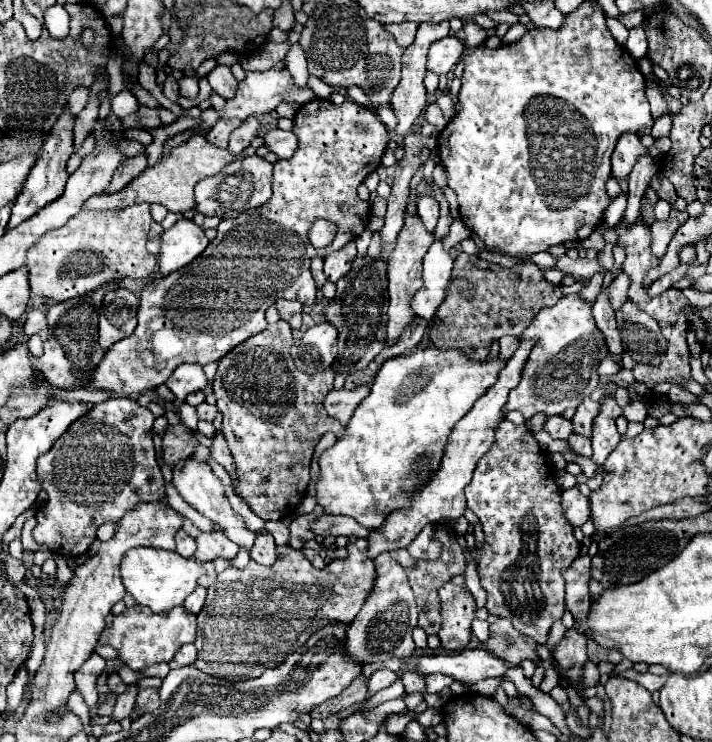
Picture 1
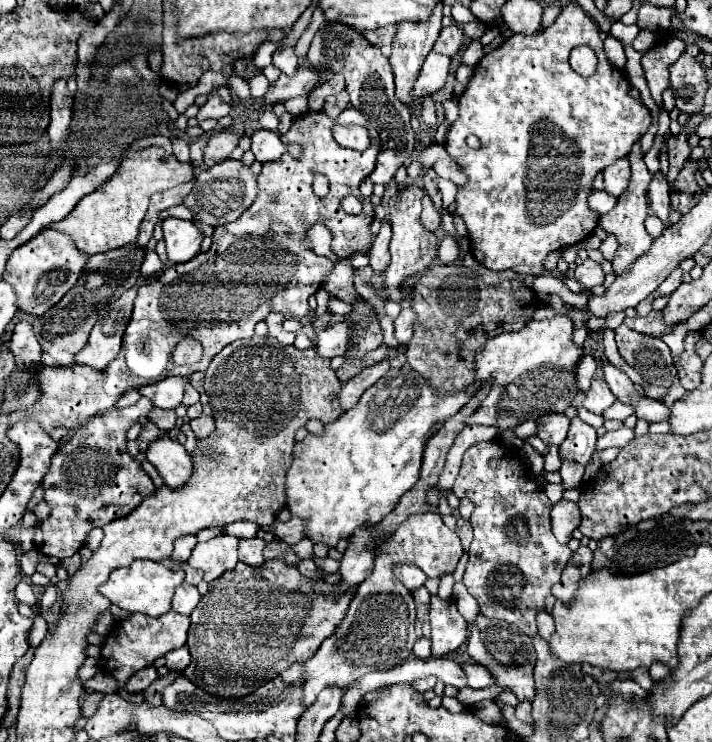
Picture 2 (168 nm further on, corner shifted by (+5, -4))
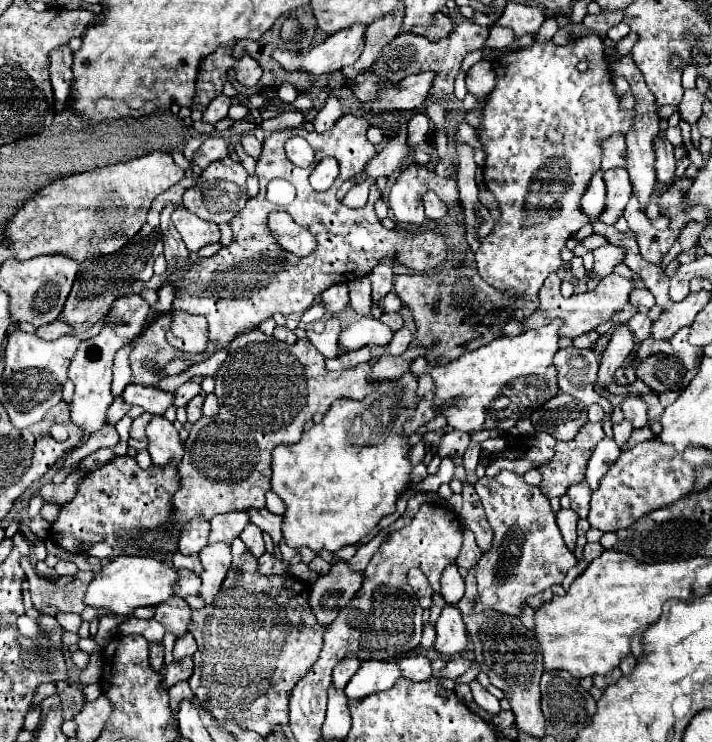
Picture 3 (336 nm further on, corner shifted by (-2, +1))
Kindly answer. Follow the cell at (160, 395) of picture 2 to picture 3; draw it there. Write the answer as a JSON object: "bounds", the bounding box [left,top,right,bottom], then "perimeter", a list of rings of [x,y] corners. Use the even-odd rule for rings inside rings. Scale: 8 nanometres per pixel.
{"bounds":[122,384,174,414],"perimeter":[[[128,384],[122,392],[122,398],[132,406],[142,406],[150,414],[164,414],[166,408],[174,404],[174,392],[164,392],[154,386]]]}

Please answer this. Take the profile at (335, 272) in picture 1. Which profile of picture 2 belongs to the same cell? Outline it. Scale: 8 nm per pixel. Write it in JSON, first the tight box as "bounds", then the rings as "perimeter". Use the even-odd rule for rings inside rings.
{"bounds":[323,259,361,303],"perimeter":[[[349,259],[335,261],[335,267],[329,273],[323,289],[327,293],[333,293],[335,297],[347,301],[347,303],[355,303],[361,299],[361,295],[355,291],[353,267],[349,263]]]}

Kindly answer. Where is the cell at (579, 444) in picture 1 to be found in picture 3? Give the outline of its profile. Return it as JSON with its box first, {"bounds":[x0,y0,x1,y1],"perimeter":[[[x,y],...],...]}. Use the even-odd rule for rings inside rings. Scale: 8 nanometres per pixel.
{"bounds":[568,480,590,518],"perimeter":[[[586,480],[574,484],[568,488],[568,496],[570,496],[570,502],[572,502],[572,508],[578,512],[580,518],[586,518],[588,516],[588,510],[590,510],[590,486],[586,484]]]}

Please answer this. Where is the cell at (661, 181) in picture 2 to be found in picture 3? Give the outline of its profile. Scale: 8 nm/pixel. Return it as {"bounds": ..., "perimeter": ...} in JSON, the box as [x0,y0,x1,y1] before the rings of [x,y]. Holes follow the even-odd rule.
{"bounds":[654,134,676,188],"perimeter":[[[658,134],[654,140],[654,148],[656,148],[658,182],[662,182],[662,186],[668,188],[668,182],[674,182],[674,168],[676,168],[674,146],[666,138],[660,138],[660,134]]]}

